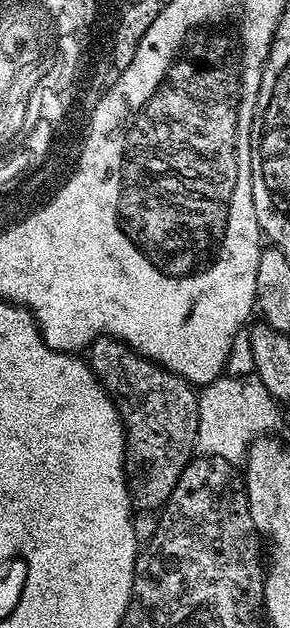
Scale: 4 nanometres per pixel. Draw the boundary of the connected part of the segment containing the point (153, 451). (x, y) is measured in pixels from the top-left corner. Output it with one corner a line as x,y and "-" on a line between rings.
96,338
87,347
86,361
103,386
105,394
112,399
112,405
124,426
124,479
128,494
137,511
159,511
174,492
182,472
192,461
196,450
196,433
200,419
200,399
192,383
179,374
171,374
165,366
144,358
120,338

